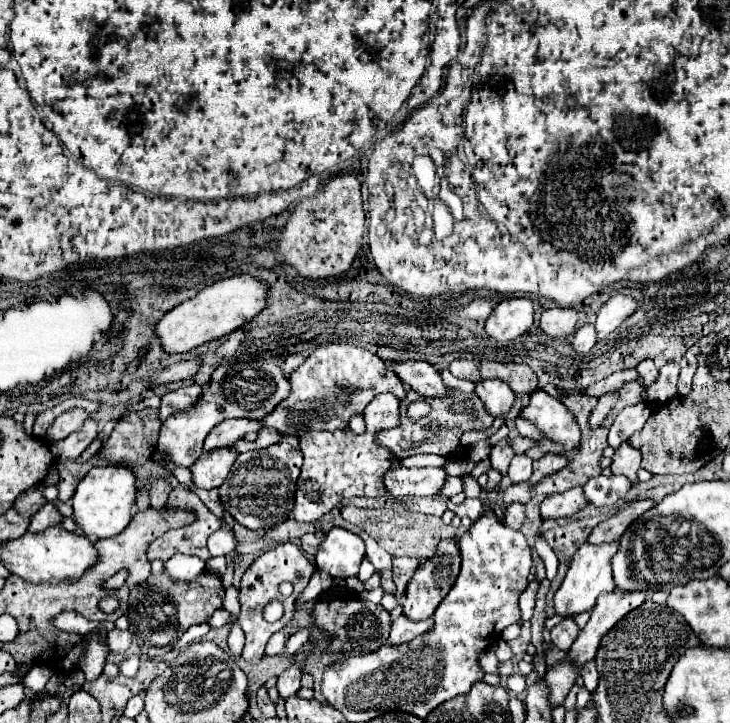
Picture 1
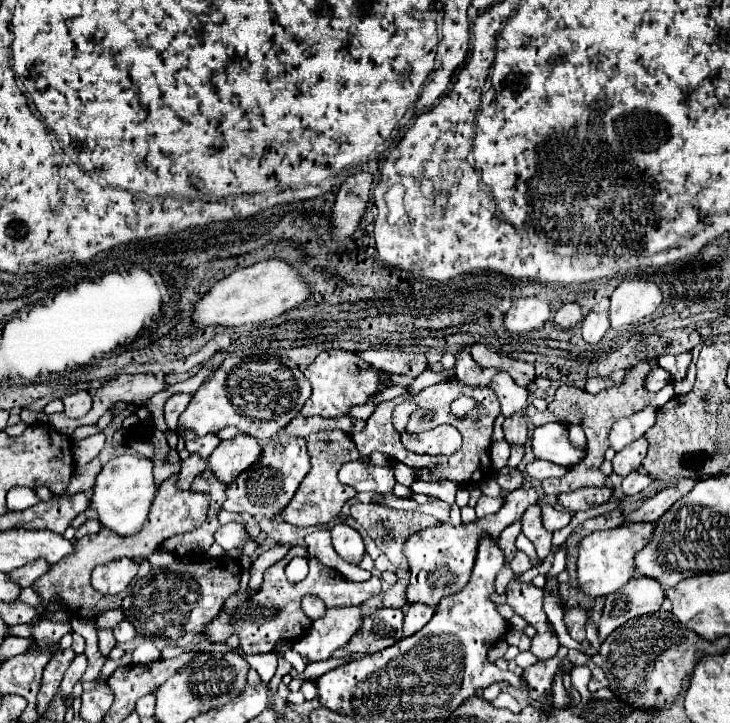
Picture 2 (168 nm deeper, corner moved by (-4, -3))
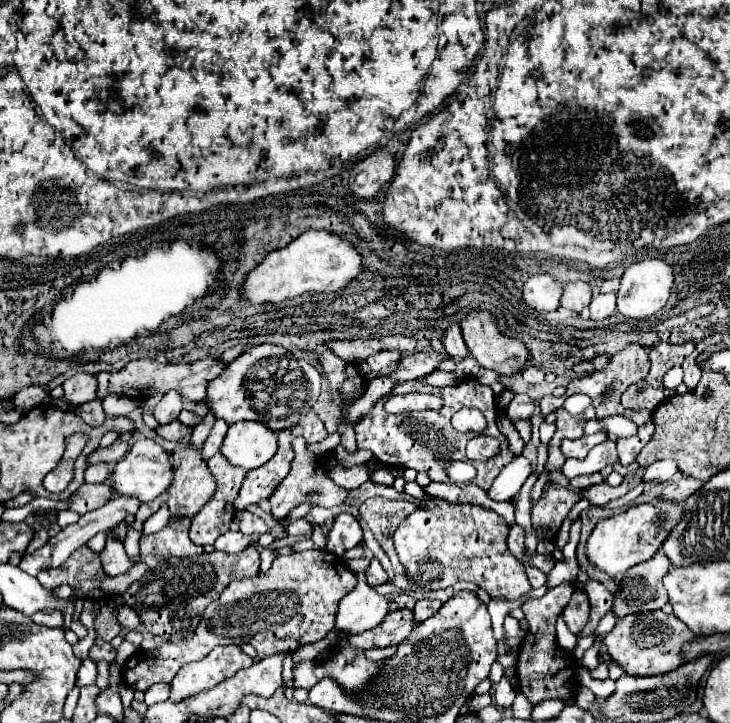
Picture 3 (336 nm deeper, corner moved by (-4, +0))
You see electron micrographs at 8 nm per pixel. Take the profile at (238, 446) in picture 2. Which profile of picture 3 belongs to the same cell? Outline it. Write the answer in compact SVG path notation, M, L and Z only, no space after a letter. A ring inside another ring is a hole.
M236 422L230 426L220 452L234 466L258 468L276 454L276 432L260 422Z

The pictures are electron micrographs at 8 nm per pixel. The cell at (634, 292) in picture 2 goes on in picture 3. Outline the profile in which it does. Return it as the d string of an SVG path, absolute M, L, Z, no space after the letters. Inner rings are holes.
M646 258L632 264L618 290L618 310L626 318L656 314L668 300L674 284L674 270L660 258Z

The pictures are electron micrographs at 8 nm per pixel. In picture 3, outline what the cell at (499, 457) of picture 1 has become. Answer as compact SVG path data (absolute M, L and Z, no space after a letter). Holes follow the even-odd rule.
M516 394L506 408L506 414L510 420L530 418L532 412L534 412L534 400L528 394Z

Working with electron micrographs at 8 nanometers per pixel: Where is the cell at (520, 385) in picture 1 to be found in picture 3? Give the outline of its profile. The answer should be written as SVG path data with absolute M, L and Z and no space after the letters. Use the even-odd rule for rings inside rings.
M474 310L474 312L466 314L460 322L460 328L462 328L462 336L464 336L464 342L470 350L470 354L480 362L480 366L490 368L500 374L506 374L506 376L512 376L512 374L524 370L528 354L530 354L528 348L520 340L504 336L498 328L496 316L492 316L488 310Z

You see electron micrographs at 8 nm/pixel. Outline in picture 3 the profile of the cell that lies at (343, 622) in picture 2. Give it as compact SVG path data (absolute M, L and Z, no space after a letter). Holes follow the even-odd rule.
M359 572L356 575L358 586L340 600L340 606L336 612L336 628L344 630L346 634L362 634L366 630L378 626L384 620L384 616L390 612L390 598L380 596L374 588L368 586L364 572Z

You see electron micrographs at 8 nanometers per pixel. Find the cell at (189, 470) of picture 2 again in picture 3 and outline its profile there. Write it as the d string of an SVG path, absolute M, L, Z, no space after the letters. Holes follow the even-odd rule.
M216 420L216 424L214 424L210 436L208 436L208 440L206 440L204 446L202 446L202 454L206 456L206 460L208 460L210 456L214 456L214 452L220 450L220 446L222 446L222 442L224 442L224 436L226 436L228 428L230 428L230 426L228 426L224 420Z

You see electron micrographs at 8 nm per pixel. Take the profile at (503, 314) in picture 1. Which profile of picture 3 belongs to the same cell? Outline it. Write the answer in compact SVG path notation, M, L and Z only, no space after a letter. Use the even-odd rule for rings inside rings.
M548 272L534 274L524 284L524 302L536 312L556 310L560 306L560 296L562 284Z

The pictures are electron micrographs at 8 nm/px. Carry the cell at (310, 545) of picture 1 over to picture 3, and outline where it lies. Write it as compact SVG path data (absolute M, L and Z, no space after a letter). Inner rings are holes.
M300 518L300 520L294 520L292 524L290 524L290 528L288 528L288 534L298 534L298 536L304 536L304 534L310 534L312 532L312 528L310 528L310 524L304 520L304 518Z

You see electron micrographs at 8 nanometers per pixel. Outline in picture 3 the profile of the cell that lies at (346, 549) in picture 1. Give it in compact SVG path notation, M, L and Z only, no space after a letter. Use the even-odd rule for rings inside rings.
M348 512L338 514L330 530L326 550L334 552L336 556L342 556L346 550L358 546L360 542L362 542L362 528L358 520Z

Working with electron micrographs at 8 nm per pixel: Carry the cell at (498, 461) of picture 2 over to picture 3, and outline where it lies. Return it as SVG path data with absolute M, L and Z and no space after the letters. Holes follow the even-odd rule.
M516 456L508 466L502 468L502 472L492 482L488 496L496 502L512 500L512 496L522 488L526 478L532 474L532 466L524 456Z

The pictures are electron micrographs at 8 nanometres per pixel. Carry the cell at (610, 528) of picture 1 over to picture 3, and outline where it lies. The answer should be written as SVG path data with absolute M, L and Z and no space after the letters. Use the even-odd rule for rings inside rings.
M684 476L684 478L668 484L664 488L664 492L662 492L662 498L666 498L666 500L682 500L684 502L688 496L698 492L702 488L702 484L704 484L702 480L696 480L692 476Z

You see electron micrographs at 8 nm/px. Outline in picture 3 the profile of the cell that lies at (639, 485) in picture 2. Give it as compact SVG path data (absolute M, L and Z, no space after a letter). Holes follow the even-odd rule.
M658 460L646 468L644 482L660 484L660 482L670 482L680 476L680 468L674 460Z

